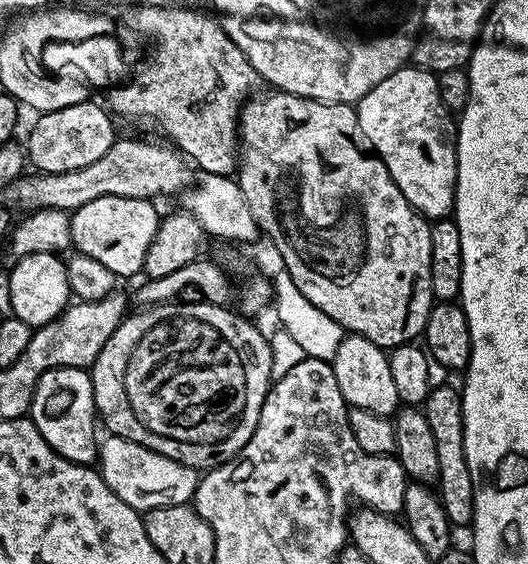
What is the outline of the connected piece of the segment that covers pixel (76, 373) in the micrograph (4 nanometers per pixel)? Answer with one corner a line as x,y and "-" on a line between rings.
84,368
47,370
35,386
29,407
33,425
63,458
76,464
92,465
99,456
99,435
93,429
98,423
97,403
93,397
93,378

